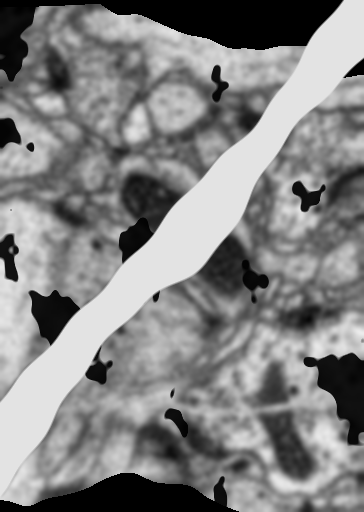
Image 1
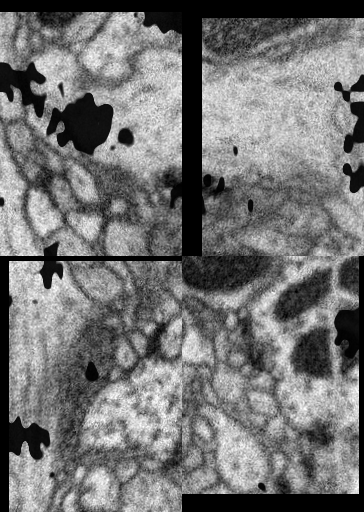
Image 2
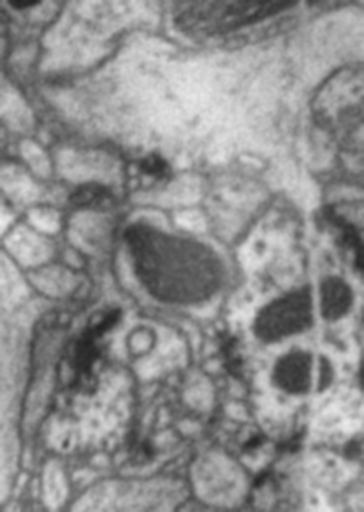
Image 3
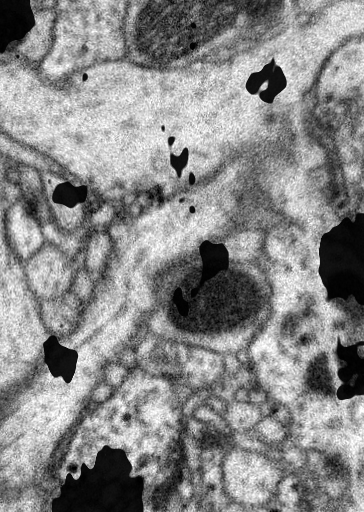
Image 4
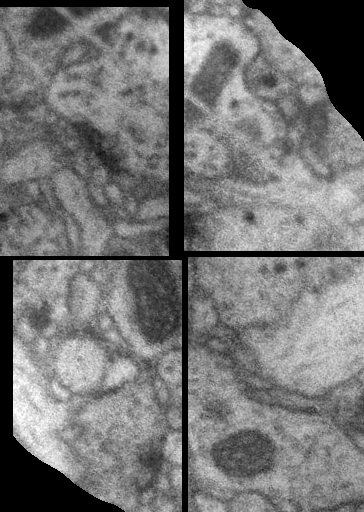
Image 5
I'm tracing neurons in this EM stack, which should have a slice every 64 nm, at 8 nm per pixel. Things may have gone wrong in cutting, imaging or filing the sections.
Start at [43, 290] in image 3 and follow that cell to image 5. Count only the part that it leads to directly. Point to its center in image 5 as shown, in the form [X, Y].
[84, 292]

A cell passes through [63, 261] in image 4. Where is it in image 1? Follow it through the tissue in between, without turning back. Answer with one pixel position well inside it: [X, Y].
[180, 107]

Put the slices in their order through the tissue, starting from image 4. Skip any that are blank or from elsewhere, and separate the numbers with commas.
4, 2, 3, 1, 5

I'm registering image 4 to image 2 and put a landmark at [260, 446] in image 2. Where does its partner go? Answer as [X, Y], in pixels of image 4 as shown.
[269, 469]

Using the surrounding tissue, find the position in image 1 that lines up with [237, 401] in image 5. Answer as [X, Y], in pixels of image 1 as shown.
[21, 172]

